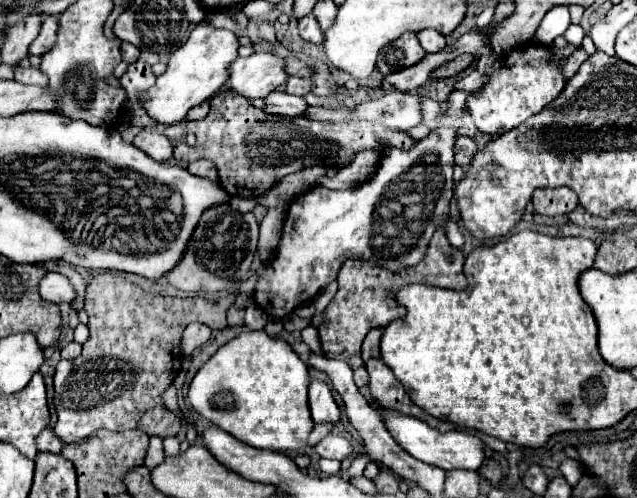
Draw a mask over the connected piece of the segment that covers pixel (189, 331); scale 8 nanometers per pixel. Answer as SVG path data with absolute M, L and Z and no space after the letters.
M188 324L184 334L182 334L182 340L180 340L180 350L184 354L192 354L194 348L202 346L208 338L210 338L210 328L208 326L204 326L204 324Z

